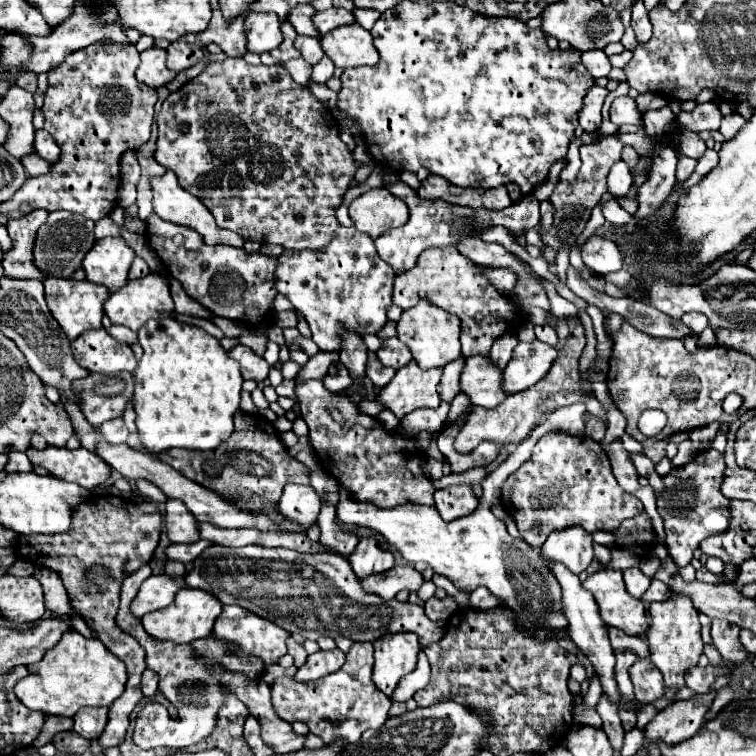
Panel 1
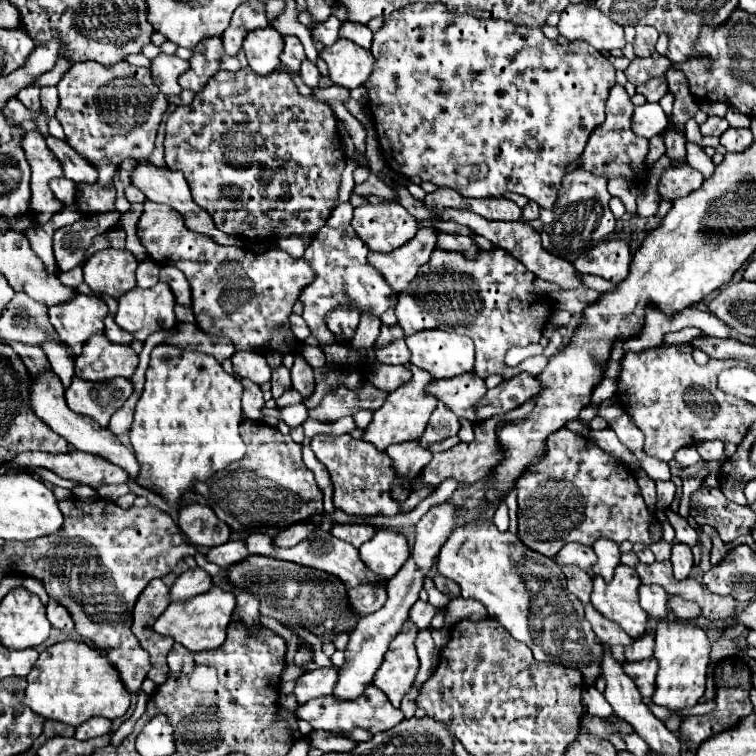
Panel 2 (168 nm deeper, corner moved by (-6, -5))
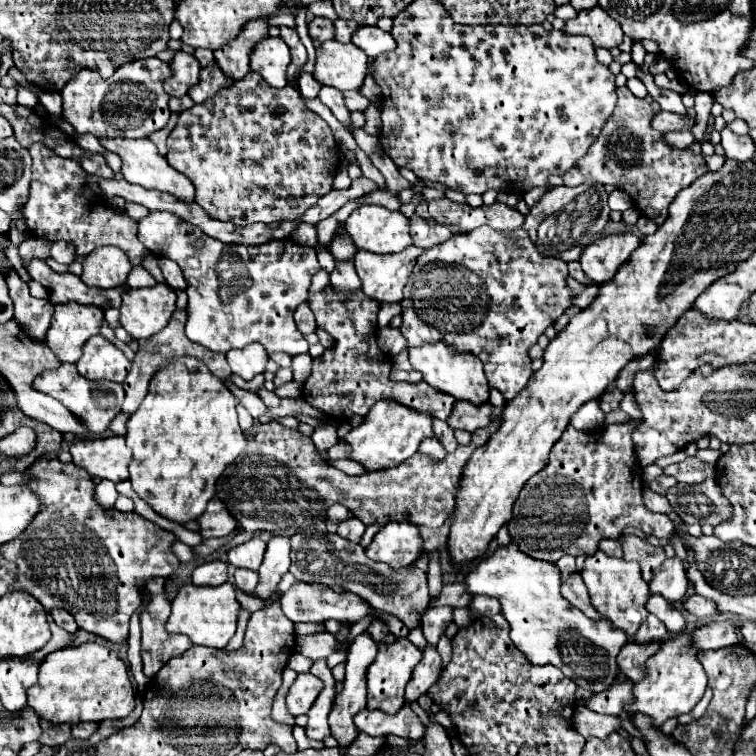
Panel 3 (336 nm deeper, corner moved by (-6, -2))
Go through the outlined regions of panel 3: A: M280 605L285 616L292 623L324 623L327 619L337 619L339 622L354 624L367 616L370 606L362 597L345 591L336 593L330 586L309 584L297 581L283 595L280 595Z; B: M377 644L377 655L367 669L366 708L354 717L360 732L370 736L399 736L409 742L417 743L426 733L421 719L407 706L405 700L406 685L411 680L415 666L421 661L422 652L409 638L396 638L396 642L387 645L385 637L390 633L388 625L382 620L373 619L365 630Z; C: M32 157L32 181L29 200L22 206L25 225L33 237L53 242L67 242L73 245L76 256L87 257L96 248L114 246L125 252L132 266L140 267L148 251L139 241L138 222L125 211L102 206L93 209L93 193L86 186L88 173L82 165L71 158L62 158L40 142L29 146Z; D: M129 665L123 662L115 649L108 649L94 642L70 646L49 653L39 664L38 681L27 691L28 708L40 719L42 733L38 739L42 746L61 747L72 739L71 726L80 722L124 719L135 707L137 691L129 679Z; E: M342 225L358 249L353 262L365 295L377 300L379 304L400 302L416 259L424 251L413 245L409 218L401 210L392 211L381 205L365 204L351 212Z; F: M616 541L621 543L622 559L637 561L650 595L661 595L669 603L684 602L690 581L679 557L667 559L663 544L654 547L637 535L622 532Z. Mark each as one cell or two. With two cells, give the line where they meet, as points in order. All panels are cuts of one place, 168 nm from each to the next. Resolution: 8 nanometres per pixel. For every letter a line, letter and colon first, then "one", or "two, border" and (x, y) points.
A: one
B: two, border (405, 703), (399, 710), (393, 713), (377, 708), (365, 708)
C: one
D: two, border (40, 720), (56, 723), (71, 725)
E: two, border (412, 244), (394, 253), (378, 254), (363, 249), (358, 250)
F: two, border (666, 558), (652, 572), (651, 579), (647, 581)

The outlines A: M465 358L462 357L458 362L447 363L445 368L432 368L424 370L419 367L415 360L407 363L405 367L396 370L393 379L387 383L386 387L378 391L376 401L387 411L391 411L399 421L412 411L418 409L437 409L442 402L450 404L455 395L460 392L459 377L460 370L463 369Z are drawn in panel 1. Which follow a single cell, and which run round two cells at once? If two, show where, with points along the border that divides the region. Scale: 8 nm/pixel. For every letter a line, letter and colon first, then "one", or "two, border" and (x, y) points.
A: two, border (443, 369), (436, 391), (441, 402)

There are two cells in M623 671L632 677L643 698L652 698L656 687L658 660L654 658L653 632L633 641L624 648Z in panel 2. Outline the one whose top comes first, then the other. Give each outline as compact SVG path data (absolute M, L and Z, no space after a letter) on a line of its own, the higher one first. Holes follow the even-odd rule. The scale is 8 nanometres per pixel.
M653 632L645 633L643 637L633 641L630 646L624 648L625 663L633 663L639 660L654 657Z
M654 657L633 663L623 663L623 671L632 677L643 698L652 698L656 687L658 660Z

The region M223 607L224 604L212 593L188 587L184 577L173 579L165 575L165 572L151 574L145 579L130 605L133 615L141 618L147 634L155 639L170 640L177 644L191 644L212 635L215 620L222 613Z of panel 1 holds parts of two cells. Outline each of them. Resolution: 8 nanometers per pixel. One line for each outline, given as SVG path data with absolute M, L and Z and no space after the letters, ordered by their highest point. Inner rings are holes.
M151 574L143 581L130 609L135 617L143 618L143 615L151 614L152 611L162 610L175 600L178 591L188 587L184 577L173 579L169 575Z
M185 587L178 591L175 600L168 604L168 607L143 615L141 623L147 634L155 639L170 640L177 644L191 644L191 642L205 639L212 635L215 620L222 613L223 607L224 604L219 599L216 599L212 593L192 587Z

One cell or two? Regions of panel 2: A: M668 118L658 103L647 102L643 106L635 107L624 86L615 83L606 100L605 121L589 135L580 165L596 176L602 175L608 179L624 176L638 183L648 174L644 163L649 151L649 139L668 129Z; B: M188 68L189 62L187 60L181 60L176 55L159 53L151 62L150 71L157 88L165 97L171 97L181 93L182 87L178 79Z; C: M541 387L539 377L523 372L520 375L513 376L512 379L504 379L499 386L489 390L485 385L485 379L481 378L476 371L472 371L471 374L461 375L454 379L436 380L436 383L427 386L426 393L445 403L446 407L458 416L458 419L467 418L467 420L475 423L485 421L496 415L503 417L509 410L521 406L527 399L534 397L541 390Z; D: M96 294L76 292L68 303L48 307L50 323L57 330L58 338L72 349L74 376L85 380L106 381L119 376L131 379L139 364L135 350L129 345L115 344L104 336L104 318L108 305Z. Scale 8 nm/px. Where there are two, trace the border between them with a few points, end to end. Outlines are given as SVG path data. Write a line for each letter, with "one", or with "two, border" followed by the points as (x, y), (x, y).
A: two, border (635, 107), (631, 116), (631, 130), (637, 136), (648, 139)
B: one
C: two, border (488, 389), (477, 402), (475, 421)
D: two, border (103, 334), (96, 333), (91, 335), (84, 342), (81, 351), (74, 357)

